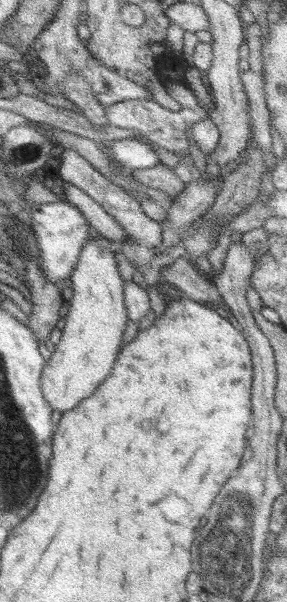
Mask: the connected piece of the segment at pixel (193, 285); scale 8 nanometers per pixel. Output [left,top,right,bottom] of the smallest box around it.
[161,256,230,312]

